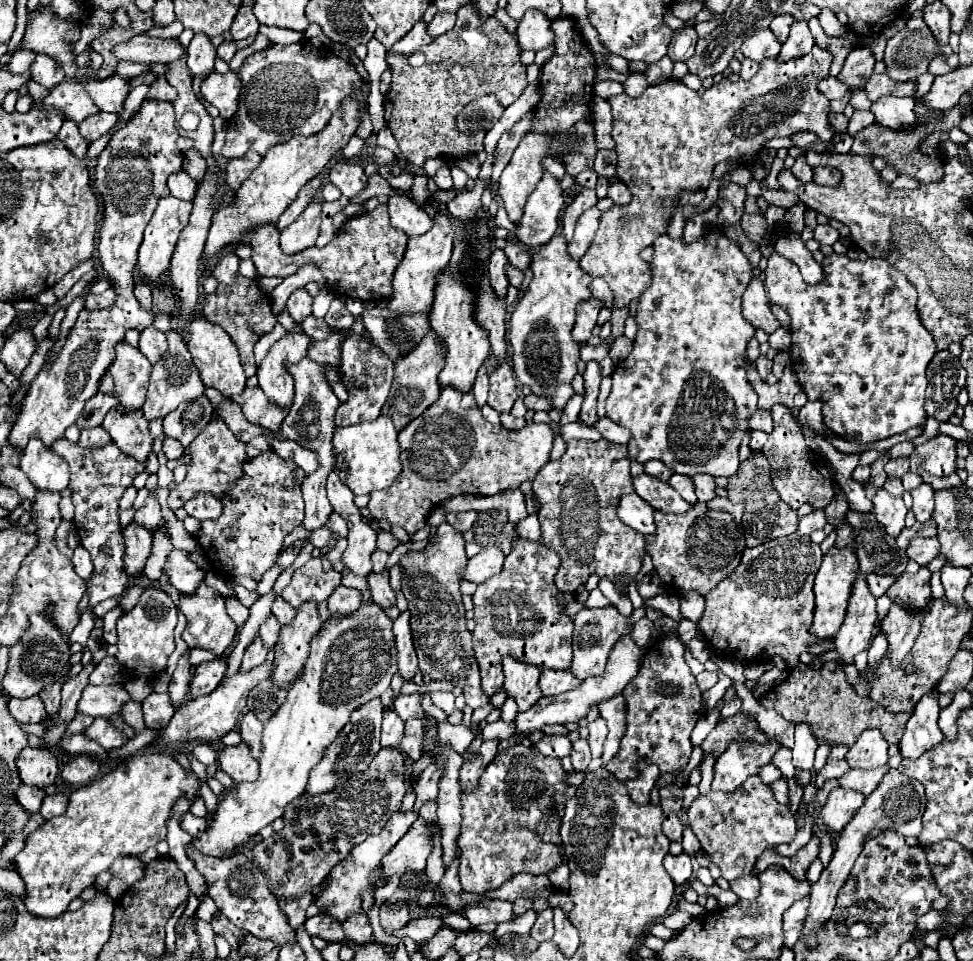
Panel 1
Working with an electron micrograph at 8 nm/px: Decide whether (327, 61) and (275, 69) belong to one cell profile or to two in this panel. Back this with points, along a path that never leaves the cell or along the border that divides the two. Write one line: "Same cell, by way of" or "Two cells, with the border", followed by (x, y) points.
Same cell, by way of (301, 70)

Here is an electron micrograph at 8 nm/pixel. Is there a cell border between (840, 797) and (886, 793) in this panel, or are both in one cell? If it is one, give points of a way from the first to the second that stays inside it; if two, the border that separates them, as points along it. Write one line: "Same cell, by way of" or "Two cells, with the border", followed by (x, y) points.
Two cells, with the border (836, 835), (841, 833), (843, 828), (857, 815), (857, 812), (863, 807), (866, 797)

